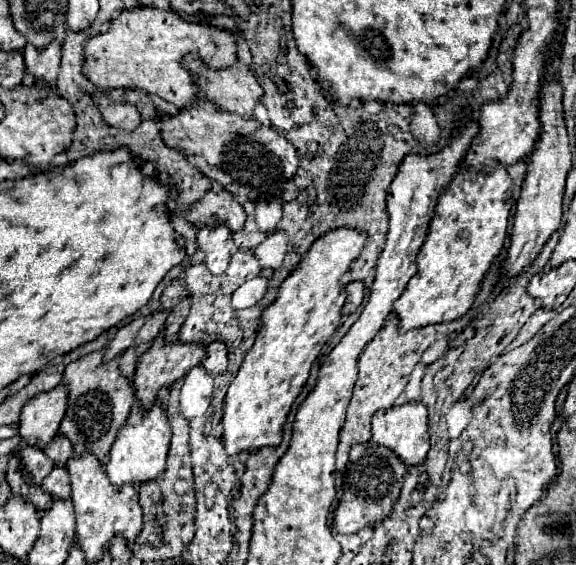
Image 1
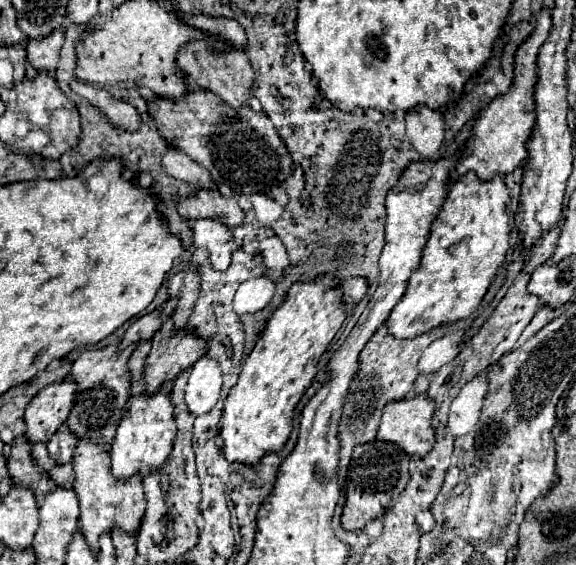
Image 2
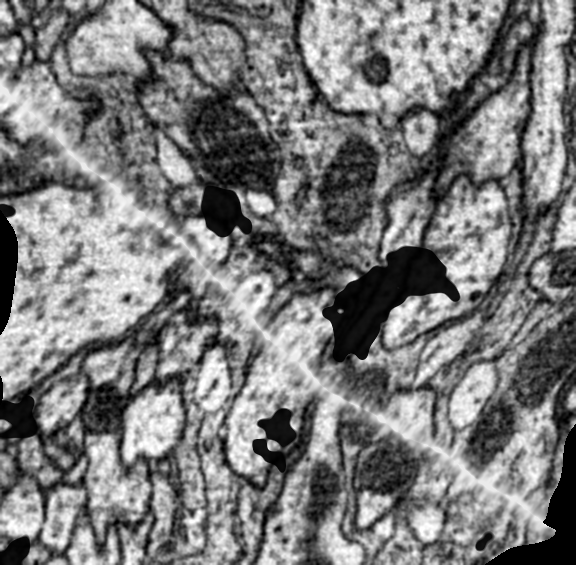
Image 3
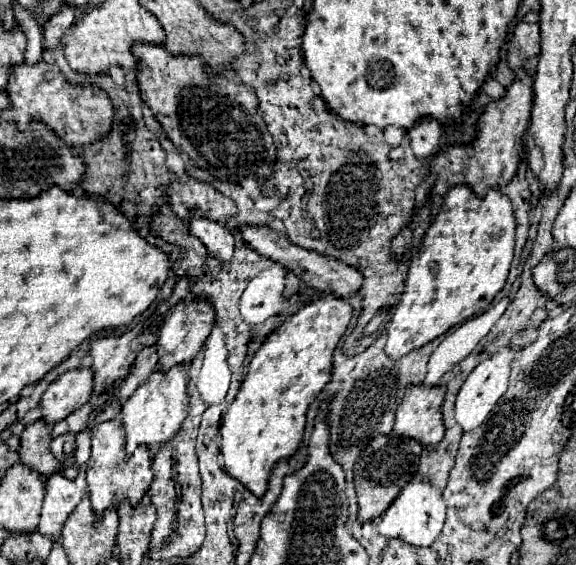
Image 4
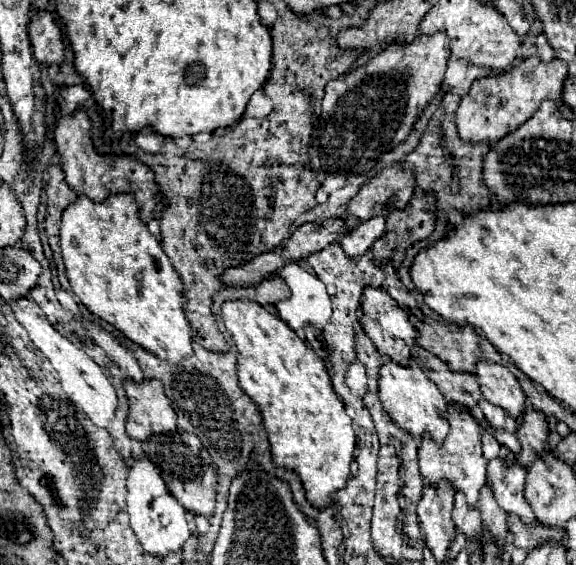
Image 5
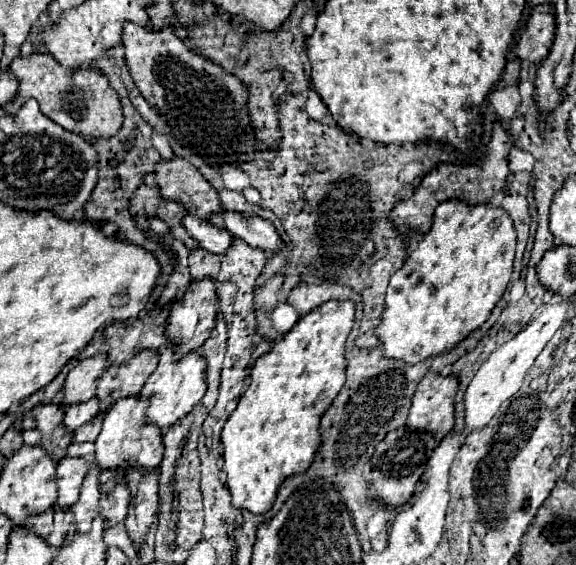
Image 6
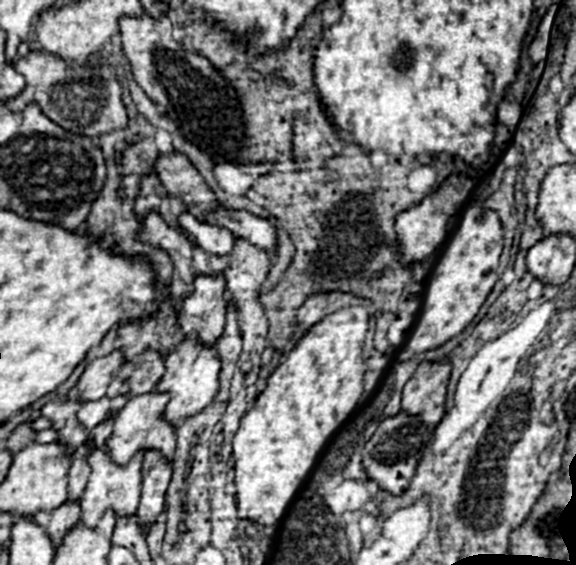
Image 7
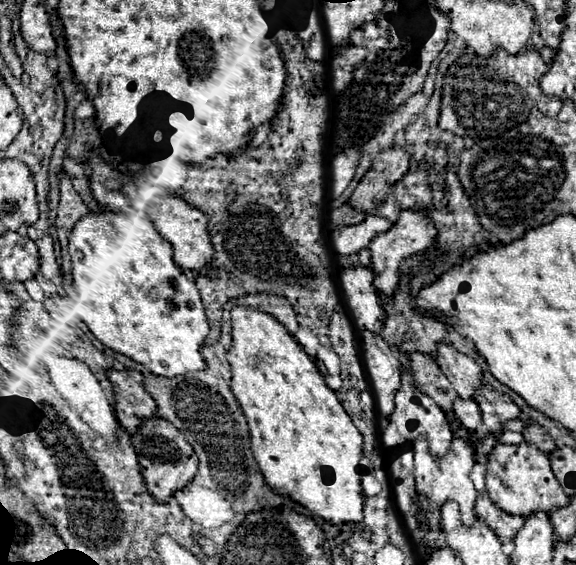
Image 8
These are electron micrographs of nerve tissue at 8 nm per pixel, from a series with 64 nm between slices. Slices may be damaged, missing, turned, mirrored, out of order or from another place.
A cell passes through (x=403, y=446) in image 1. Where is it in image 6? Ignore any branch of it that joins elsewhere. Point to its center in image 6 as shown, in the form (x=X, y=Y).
(x=432, y=409)

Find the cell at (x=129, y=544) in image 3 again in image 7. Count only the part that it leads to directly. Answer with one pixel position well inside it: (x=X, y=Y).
(x=156, y=473)

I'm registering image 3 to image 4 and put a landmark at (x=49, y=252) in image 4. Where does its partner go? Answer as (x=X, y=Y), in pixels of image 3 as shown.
(x=53, y=255)

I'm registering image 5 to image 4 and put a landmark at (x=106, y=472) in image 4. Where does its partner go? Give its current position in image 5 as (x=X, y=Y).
(x=469, y=472)

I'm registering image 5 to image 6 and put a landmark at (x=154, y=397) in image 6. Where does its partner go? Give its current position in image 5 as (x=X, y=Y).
(x=421, y=397)

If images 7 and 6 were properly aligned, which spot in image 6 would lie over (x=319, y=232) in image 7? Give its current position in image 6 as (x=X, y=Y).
(x=310, y=227)

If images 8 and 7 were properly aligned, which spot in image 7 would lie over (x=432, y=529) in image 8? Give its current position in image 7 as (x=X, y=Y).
(x=128, y=524)

